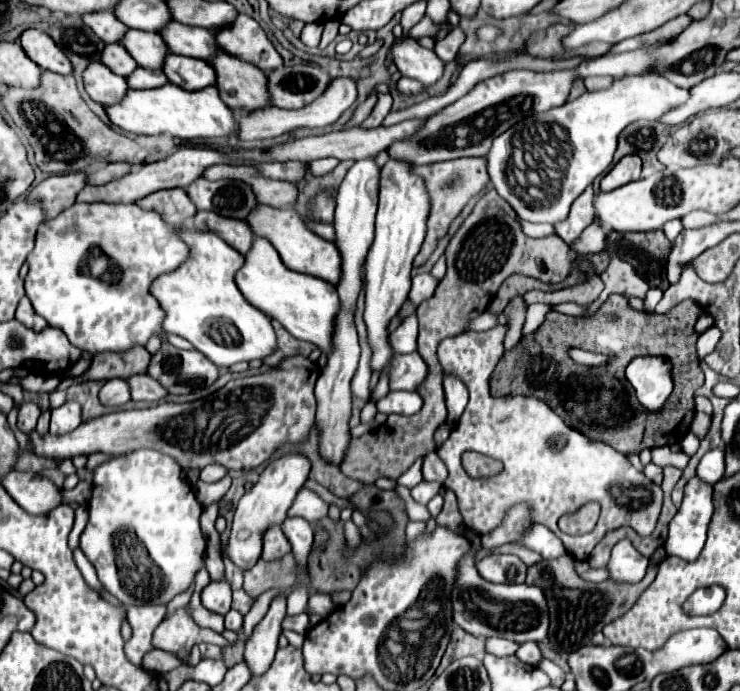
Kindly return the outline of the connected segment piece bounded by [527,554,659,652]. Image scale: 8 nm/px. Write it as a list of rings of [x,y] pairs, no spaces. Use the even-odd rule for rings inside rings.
[[[565,554],[557,560],[543,560],[527,570],[527,582],[533,586],[539,586],[549,602],[549,642],[557,652],[571,652],[573,648],[581,648],[591,644],[591,638],[595,632],[603,630],[609,622],[623,616],[637,598],[645,592],[645,588],[655,580],[659,566],[647,568],[647,574],[637,584],[617,584],[615,580],[605,582],[587,582],[575,572],[575,560]]]

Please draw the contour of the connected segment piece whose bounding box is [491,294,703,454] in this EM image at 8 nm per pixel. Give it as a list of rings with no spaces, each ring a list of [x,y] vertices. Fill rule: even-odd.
[[[611,294],[589,318],[573,318],[553,310],[533,334],[523,336],[515,348],[503,352],[491,374],[491,394],[535,396],[547,402],[571,428],[583,432],[591,440],[613,446],[621,454],[639,454],[643,448],[677,444],[689,432],[695,414],[693,396],[695,390],[703,386],[703,372],[695,352],[695,342],[699,338],[695,322],[701,314],[703,308],[693,300],[677,304],[667,314],[639,312],[619,294]],[[611,314],[617,316],[615,322]],[[569,348],[609,354],[613,360],[607,368],[585,368],[569,358]],[[643,354],[663,356],[673,364],[675,392],[671,392],[659,412],[647,412],[625,378],[627,364]]]

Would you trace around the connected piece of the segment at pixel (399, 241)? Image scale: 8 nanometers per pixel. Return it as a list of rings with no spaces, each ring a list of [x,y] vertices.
[[[389,160],[380,172],[379,201],[375,218],[375,242],[365,262],[365,312],[367,342],[371,348],[371,372],[383,374],[393,358],[389,344],[389,322],[401,310],[411,288],[411,268],[423,238],[429,214],[429,194],[419,176],[411,174],[407,162]]]

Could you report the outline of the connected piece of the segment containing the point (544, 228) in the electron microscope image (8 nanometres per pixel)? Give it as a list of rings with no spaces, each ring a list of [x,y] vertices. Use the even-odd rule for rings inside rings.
[[[521,222],[523,232],[531,238],[543,238],[543,236],[551,236],[555,234],[555,228],[551,224],[531,224],[531,222]]]

